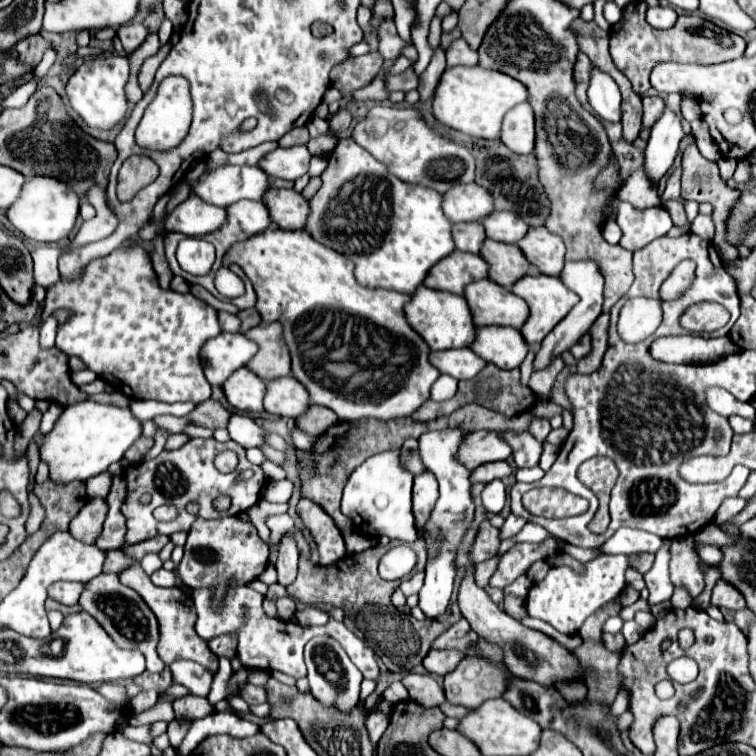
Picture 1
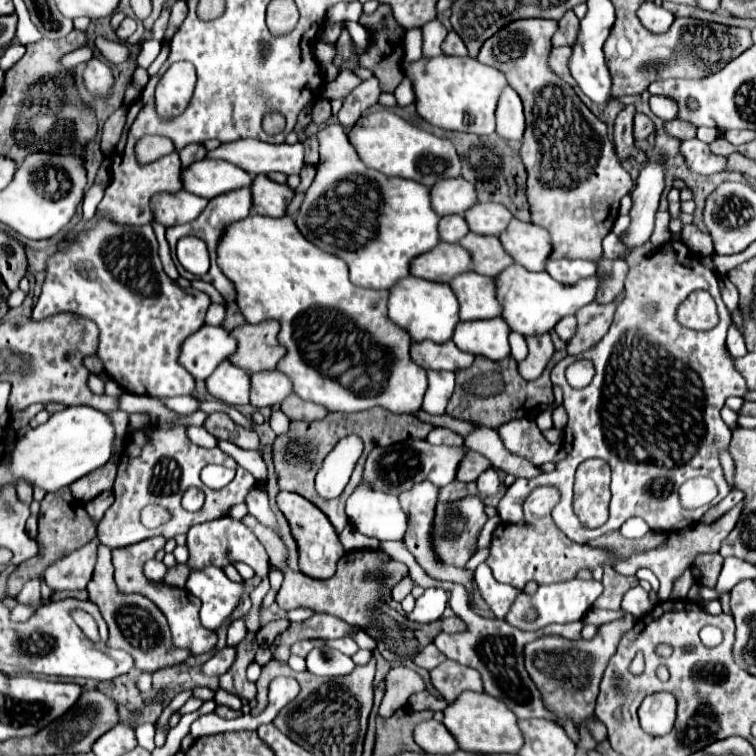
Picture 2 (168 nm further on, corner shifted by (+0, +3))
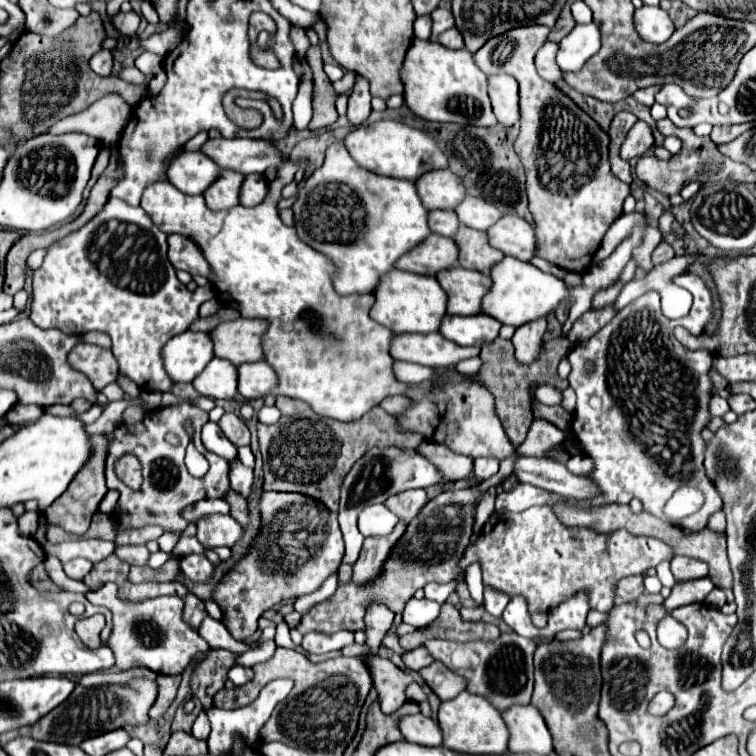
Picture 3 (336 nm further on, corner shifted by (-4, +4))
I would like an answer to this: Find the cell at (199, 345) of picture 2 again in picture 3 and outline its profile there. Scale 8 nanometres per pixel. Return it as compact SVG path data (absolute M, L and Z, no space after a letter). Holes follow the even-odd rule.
M183 331L161 349L163 369L173 383L189 383L213 359L213 341L207 333Z

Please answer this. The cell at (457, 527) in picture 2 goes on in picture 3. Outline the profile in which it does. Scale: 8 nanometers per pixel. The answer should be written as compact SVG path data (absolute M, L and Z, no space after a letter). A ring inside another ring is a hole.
M481 487L477 491L461 489L461 491L445 491L419 511L419 515L411 521L403 537L393 545L389 559L383 563L381 573L363 585L353 581L339 583L337 591L323 603L313 605L305 615L301 615L299 631L325 631L333 633L339 629L347 631L365 631L365 611L369 605L387 605L393 613L401 613L403 605L413 597L413 593L427 583L449 583L455 575L459 575L459 557L463 557L469 541L471 541L471 525L475 515L475 501L479 499Z

